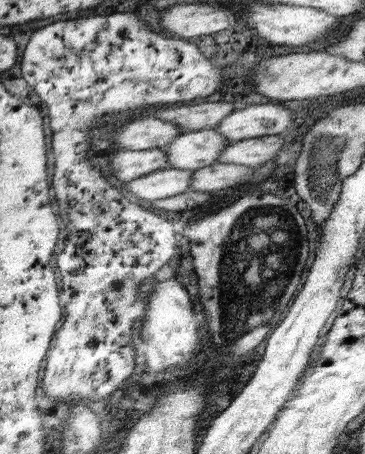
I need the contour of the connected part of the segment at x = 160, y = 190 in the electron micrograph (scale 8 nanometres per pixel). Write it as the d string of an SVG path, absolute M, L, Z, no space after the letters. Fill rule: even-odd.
M166 167L125 184L128 192L142 200L162 200L188 192L192 173L190 170Z

